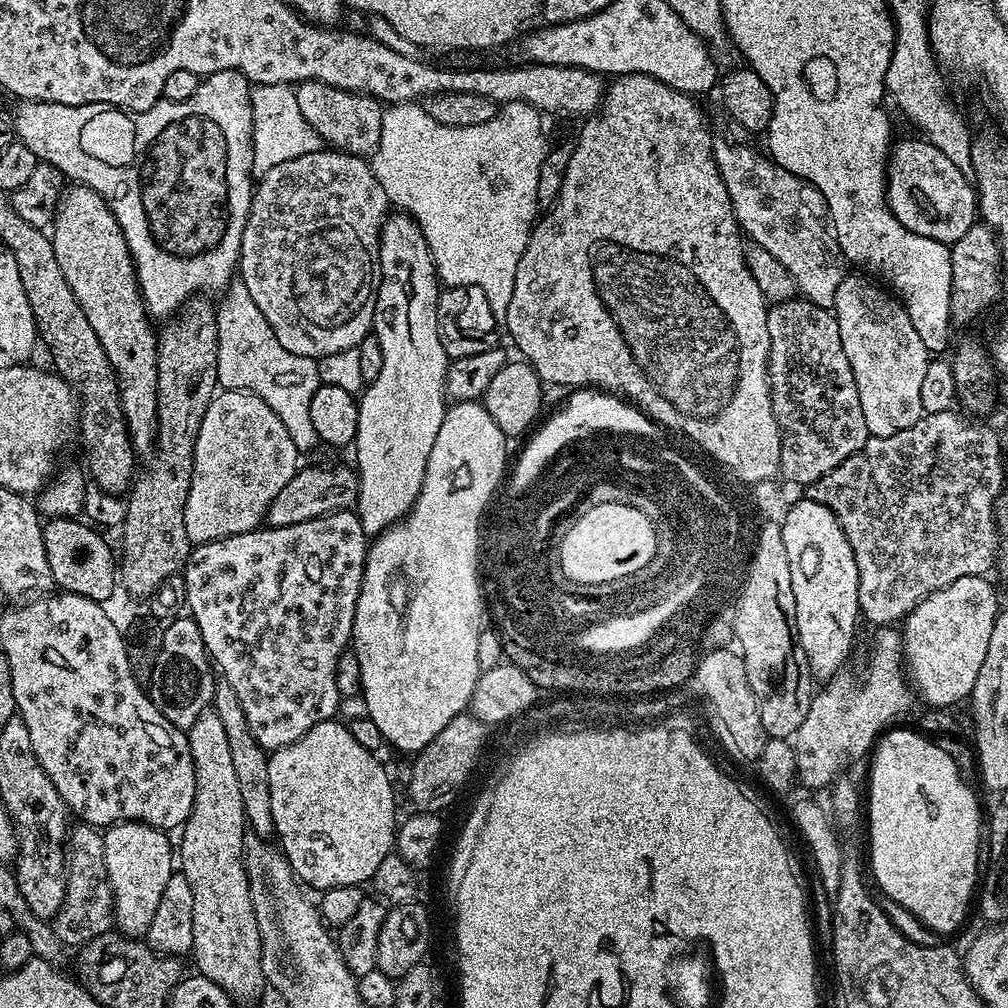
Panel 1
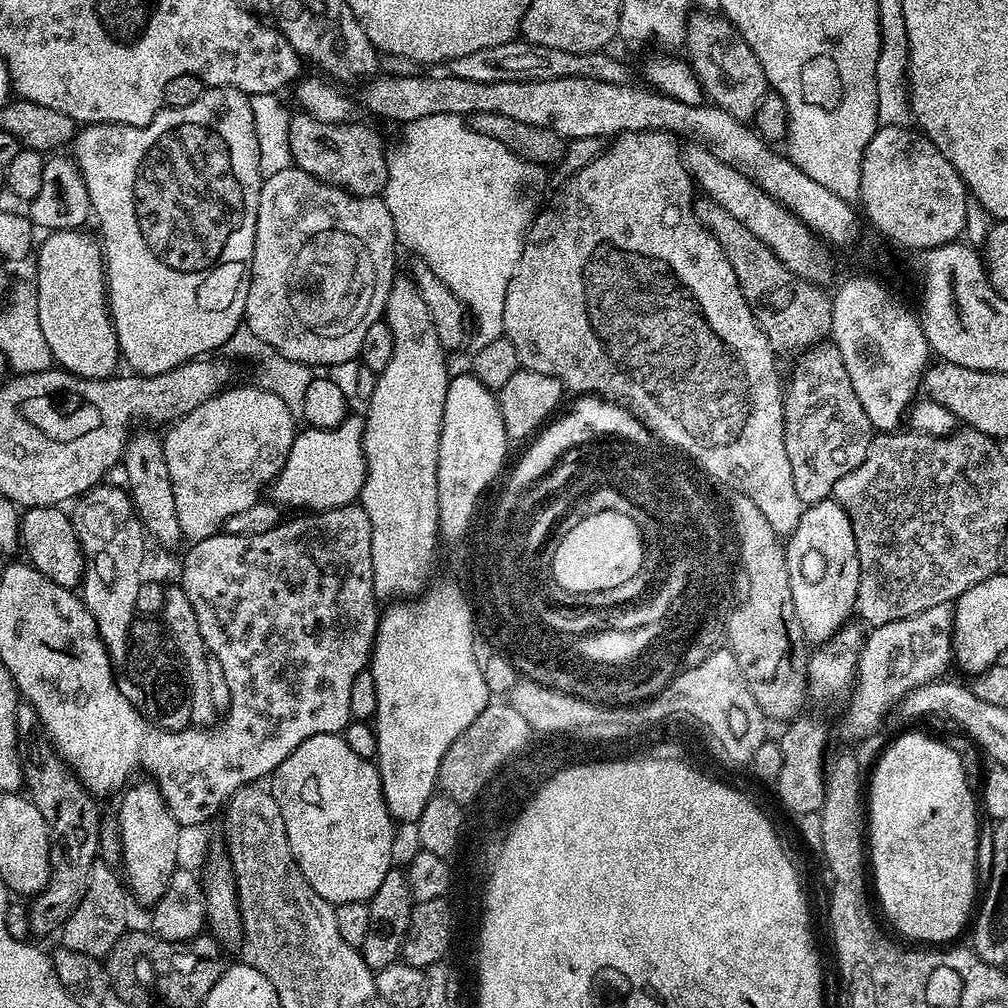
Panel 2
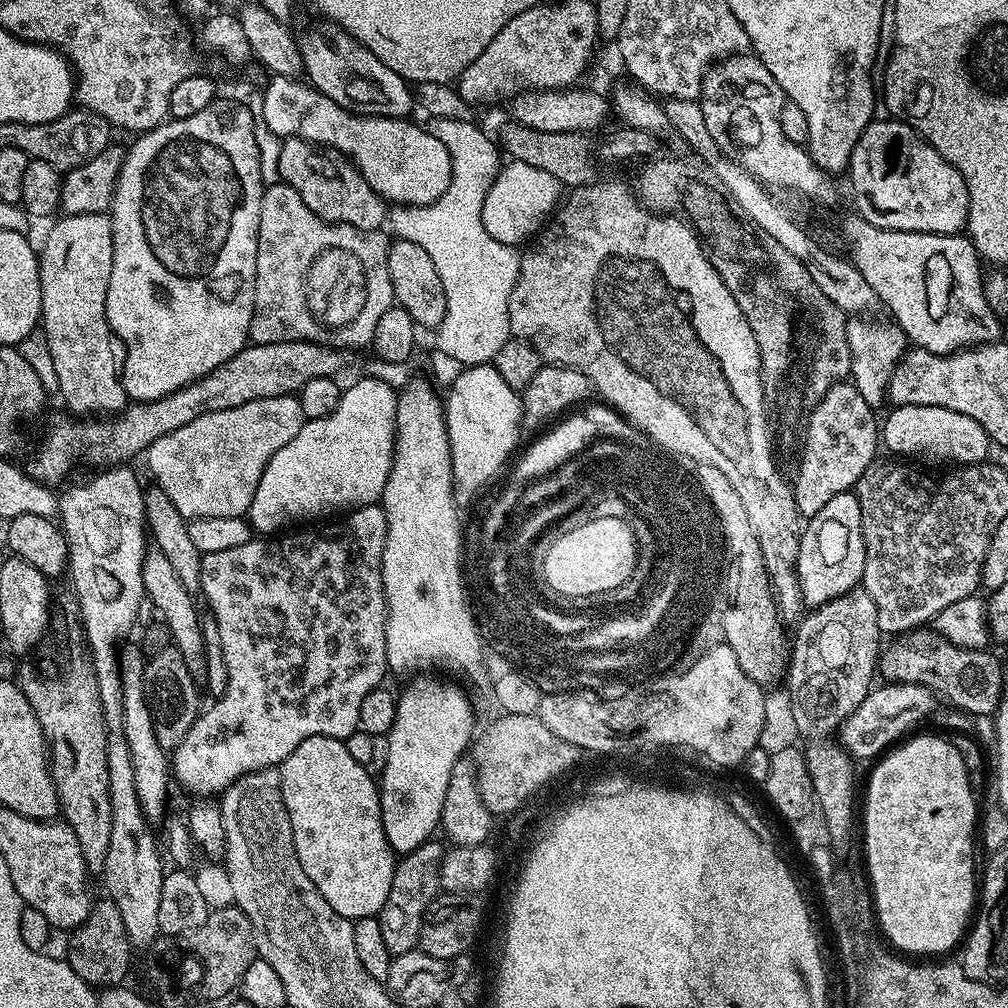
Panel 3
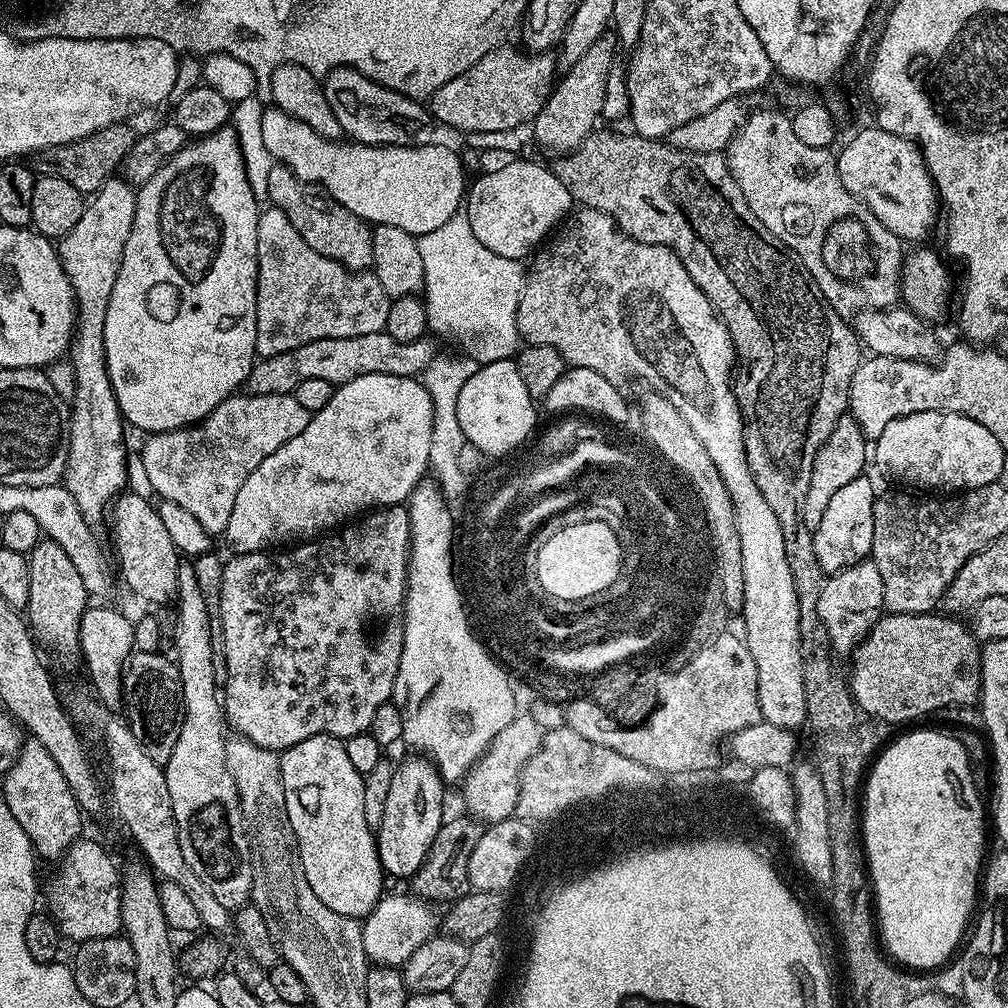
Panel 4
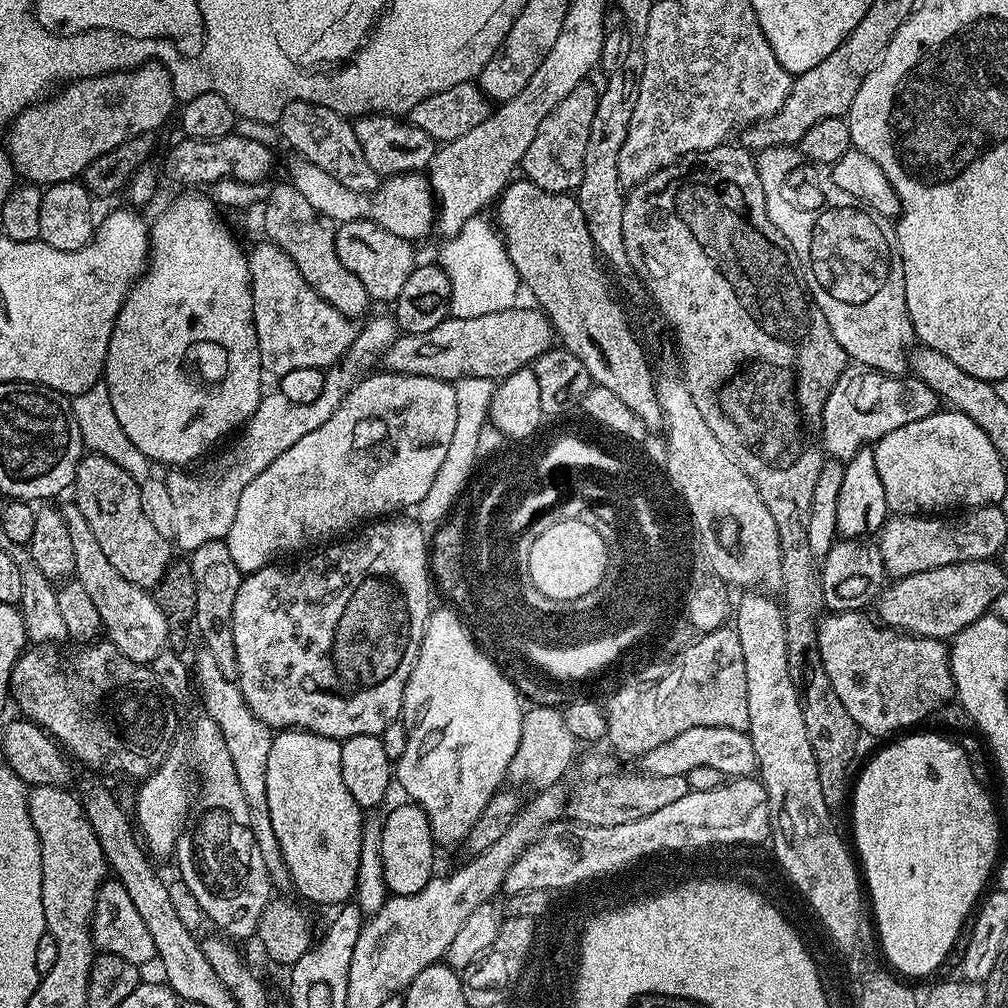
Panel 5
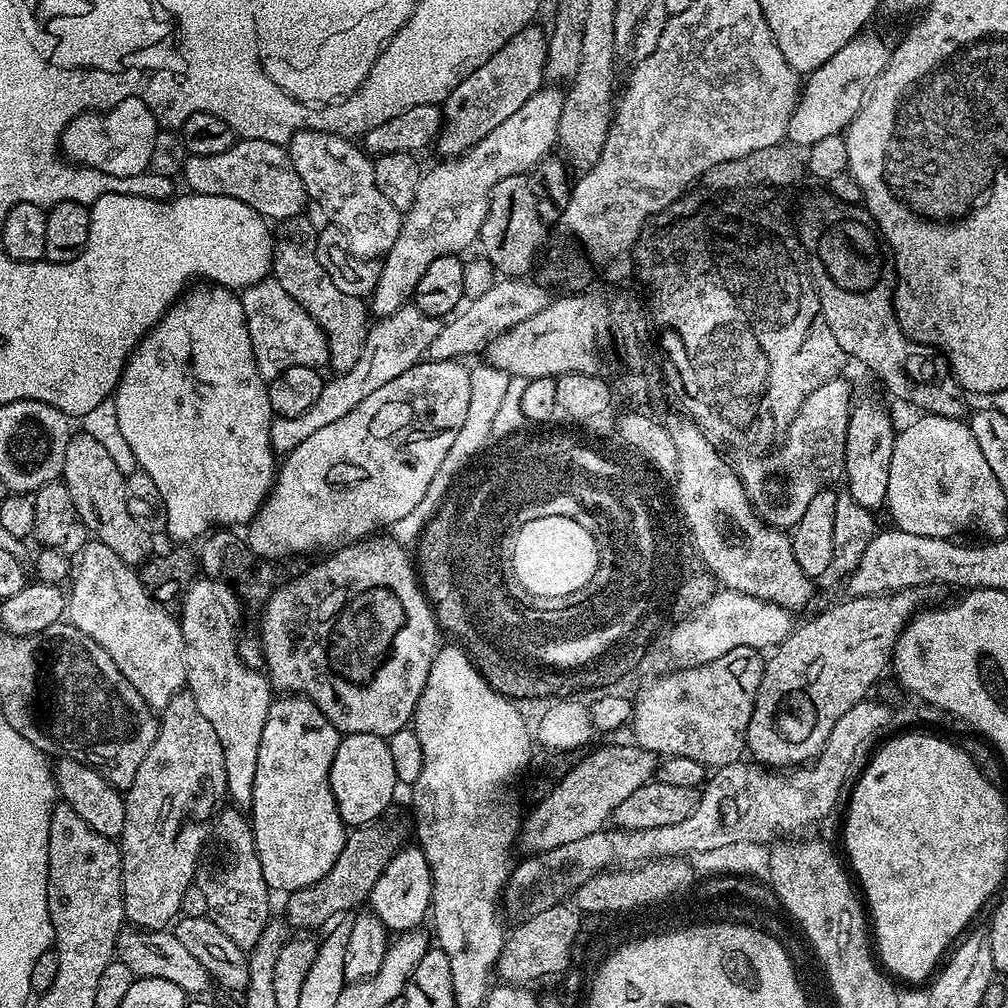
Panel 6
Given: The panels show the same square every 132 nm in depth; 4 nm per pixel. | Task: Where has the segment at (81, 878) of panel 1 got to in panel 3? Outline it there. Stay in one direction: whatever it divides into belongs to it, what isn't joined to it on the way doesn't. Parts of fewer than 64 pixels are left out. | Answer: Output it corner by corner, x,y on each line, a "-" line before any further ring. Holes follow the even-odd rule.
107,898
97,899
93,903
86,922
71,929
68,940
68,965
87,984
93,986
120,986
128,976
128,967
132,964
134,949
124,934
122,914
118,914
118,906
114,906

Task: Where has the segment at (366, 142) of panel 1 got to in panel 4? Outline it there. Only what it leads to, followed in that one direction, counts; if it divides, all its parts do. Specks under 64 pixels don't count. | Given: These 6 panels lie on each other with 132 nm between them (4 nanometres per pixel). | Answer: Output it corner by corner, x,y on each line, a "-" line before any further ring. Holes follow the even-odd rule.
273,163
270,170
270,190
268,200
275,207
282,209
286,218
302,234
306,246
318,250
326,258
336,260
339,264
353,270
368,270
372,268
372,228
360,220
350,210
342,207
338,201
315,196
301,180
285,164

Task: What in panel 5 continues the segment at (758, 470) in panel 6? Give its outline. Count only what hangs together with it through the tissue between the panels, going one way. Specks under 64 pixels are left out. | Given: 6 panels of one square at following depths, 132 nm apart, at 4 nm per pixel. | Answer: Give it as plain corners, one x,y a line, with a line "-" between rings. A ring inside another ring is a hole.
852,362
826,398
824,415
819,422
822,444
825,449
832,448
831,455
835,459
847,462
869,442
880,440
886,434
898,430
898,426
918,422
932,415
937,408
936,393
931,392
920,380
888,376
864,364

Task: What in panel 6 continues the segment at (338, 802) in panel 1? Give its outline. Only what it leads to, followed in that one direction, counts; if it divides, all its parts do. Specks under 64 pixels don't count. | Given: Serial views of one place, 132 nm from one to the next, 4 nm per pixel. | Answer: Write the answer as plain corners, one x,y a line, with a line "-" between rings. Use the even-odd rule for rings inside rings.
280,694
273,699
266,714
266,726
262,726
262,742
258,742
258,770
254,770
250,809
254,846
258,850
258,862
262,862
262,878
266,878
273,893
297,892
318,882
330,871
330,866
338,862
338,854
342,854
346,826
330,790
330,766
341,739
341,732
307,696

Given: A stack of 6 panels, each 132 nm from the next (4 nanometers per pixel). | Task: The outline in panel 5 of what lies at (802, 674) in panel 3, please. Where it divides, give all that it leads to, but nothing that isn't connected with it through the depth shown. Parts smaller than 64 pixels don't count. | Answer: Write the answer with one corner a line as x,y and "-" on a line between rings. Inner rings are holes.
840,538
822,558
818,568
824,607
839,614
845,610
864,610
875,601
886,584
884,559
879,543
868,538

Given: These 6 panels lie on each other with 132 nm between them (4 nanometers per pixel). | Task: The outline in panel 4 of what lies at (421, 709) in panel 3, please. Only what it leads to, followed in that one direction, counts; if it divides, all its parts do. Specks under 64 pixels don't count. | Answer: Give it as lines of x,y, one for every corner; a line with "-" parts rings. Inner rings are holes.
412,758
399,762
391,779
387,792
386,804
383,807
381,824
374,830
376,849
380,863
385,866
400,864
404,878
411,878
426,862
434,834
438,834
441,824
446,819
444,813
445,781
441,780
435,764
427,758

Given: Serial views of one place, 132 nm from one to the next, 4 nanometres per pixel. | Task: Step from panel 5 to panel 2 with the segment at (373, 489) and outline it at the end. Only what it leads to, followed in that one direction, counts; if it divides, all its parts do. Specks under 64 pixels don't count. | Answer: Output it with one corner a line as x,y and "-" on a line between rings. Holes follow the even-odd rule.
356,414
349,415
337,428
305,427
292,443
290,454
284,463
284,469
276,475
270,485
271,499
277,505
289,504
296,510
327,510
341,508
347,504
359,501
360,491
364,489
368,463
364,461
364,421

